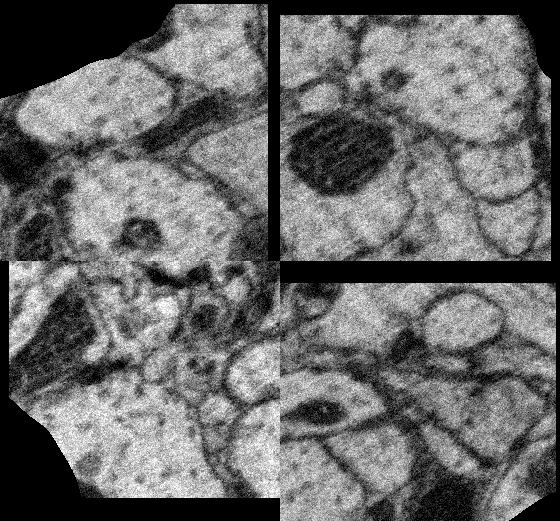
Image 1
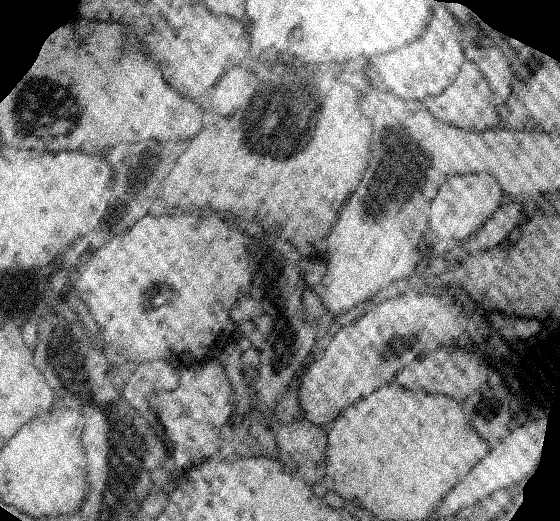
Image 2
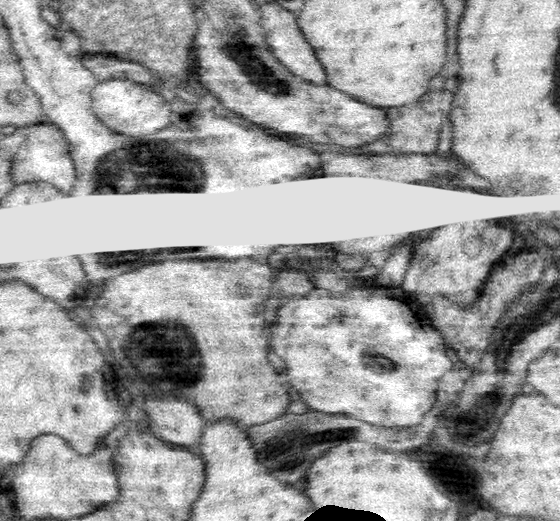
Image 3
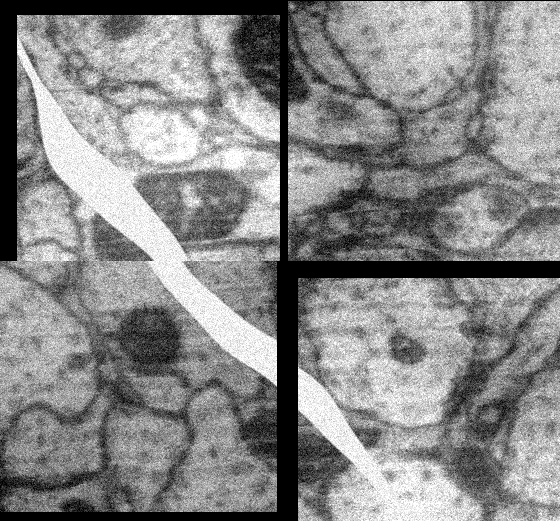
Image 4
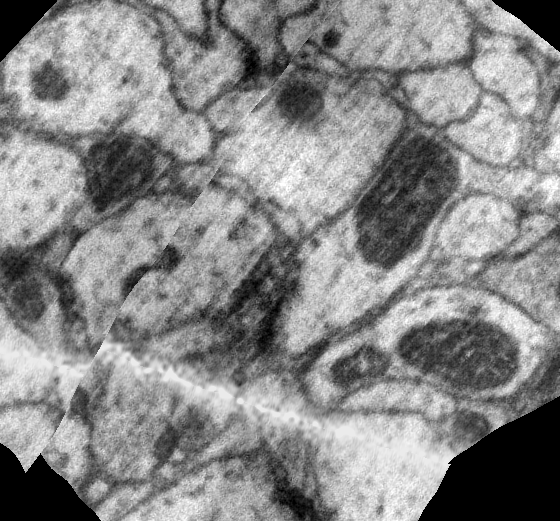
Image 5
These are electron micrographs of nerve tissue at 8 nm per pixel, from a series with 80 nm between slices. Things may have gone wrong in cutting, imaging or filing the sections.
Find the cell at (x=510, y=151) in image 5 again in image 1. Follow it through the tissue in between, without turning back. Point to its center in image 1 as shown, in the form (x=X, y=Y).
(x=509, y=224)

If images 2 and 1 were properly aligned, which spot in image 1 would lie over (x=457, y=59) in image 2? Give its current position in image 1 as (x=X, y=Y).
(x=524, y=186)

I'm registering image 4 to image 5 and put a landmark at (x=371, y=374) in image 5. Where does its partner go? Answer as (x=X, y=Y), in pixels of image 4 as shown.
(x=333, y=94)

